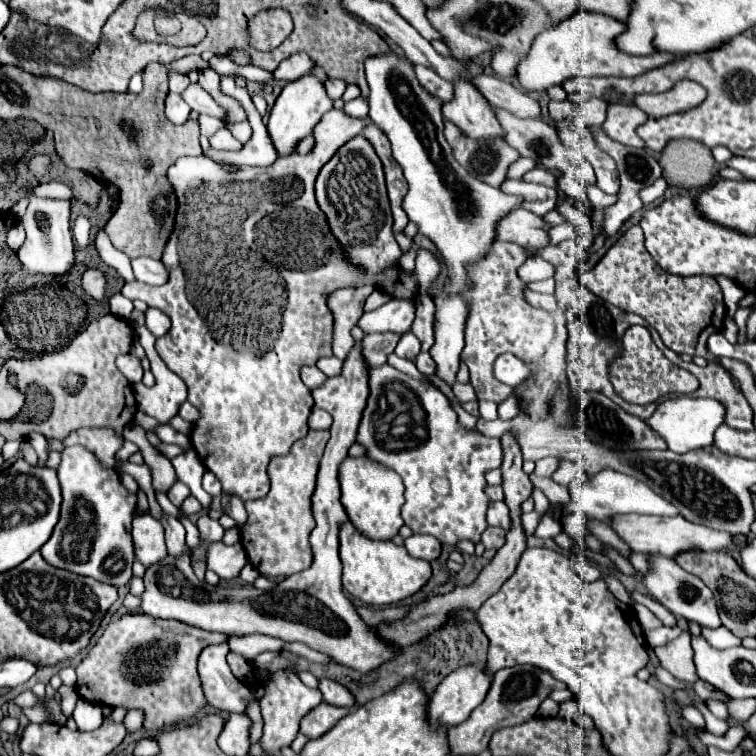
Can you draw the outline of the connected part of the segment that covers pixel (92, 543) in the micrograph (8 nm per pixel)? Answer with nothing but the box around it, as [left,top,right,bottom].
[42,446,136,588]

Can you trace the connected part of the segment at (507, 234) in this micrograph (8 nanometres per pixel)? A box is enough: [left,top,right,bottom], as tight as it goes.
[498,208,550,254]

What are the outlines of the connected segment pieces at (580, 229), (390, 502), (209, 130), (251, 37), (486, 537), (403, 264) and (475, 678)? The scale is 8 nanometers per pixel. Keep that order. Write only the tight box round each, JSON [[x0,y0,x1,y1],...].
[[560,204,594,250],[340,456,404,540],[198,116,224,138],[248,8,292,52],[480,526,506,548],[398,248,417,271],[428,664,492,728]]

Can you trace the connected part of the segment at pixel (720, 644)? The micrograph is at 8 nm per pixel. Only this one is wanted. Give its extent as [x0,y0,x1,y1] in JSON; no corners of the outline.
[702,625,742,650]

